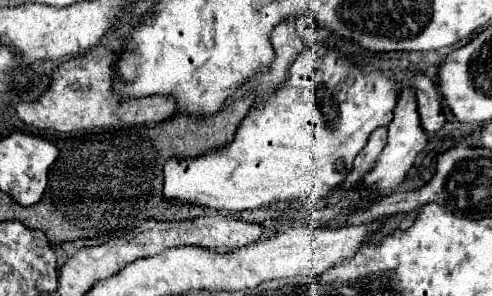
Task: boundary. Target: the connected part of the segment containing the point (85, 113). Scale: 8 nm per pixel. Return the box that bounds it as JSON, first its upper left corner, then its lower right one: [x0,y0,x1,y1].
[17,47,175,133]

